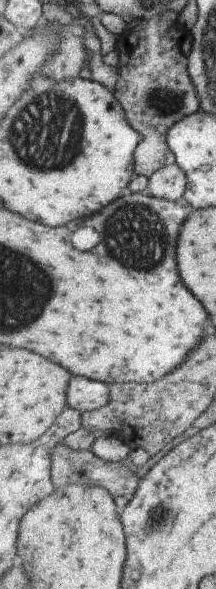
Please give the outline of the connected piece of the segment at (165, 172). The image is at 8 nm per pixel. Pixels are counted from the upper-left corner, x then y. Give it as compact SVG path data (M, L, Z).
M168 164L149 177L149 194L159 199L177 201L184 197L189 181L178 164Z

